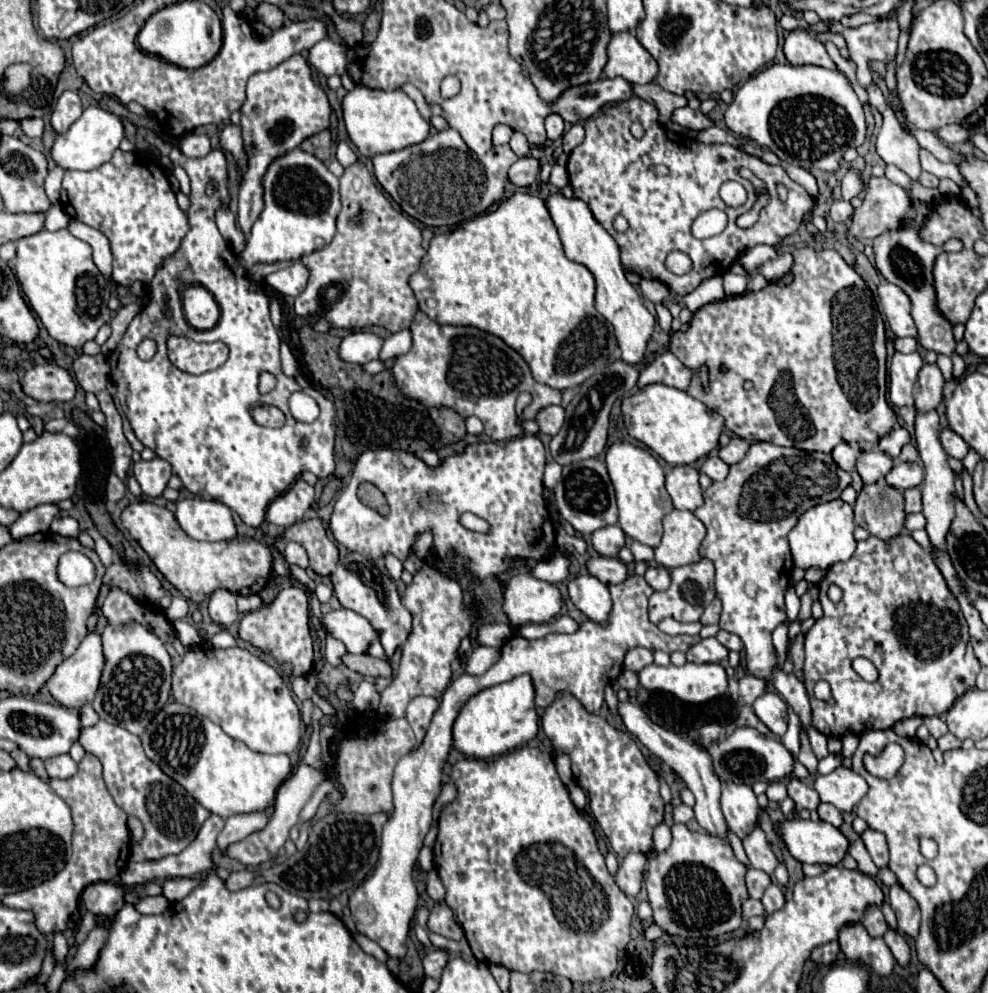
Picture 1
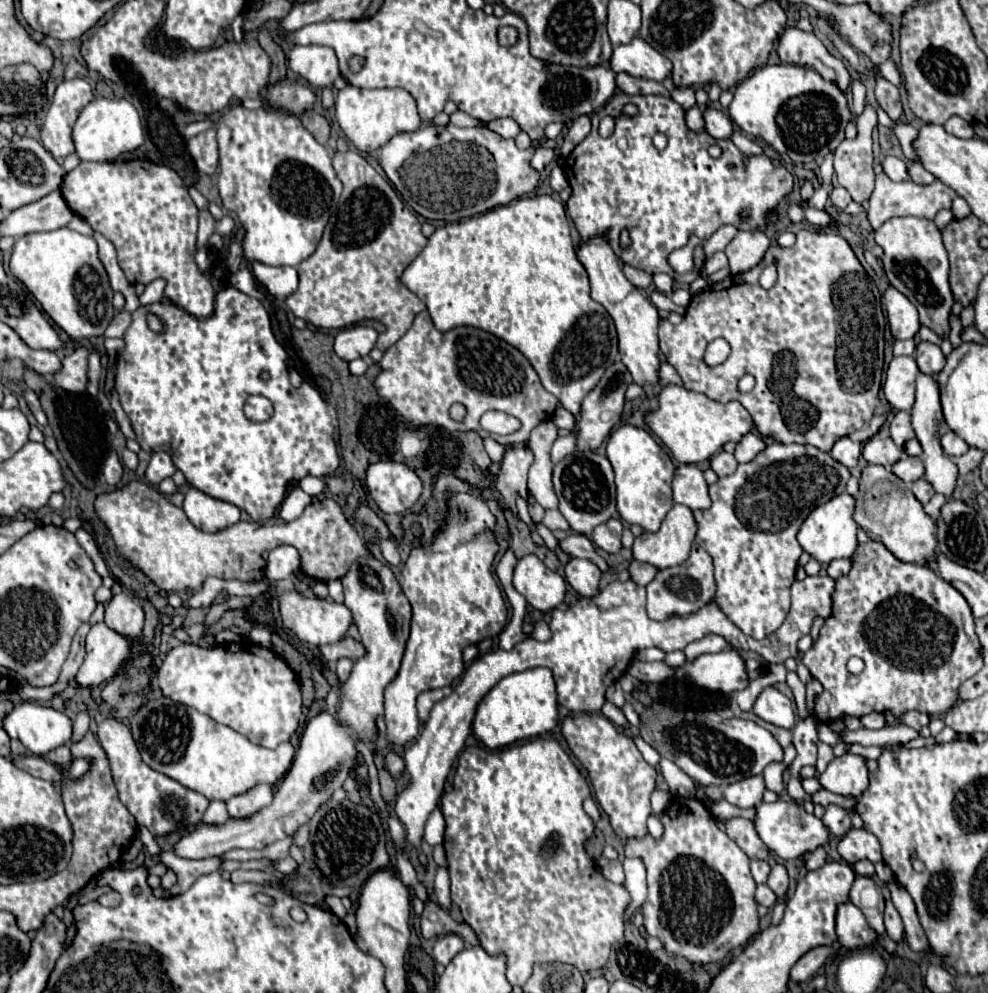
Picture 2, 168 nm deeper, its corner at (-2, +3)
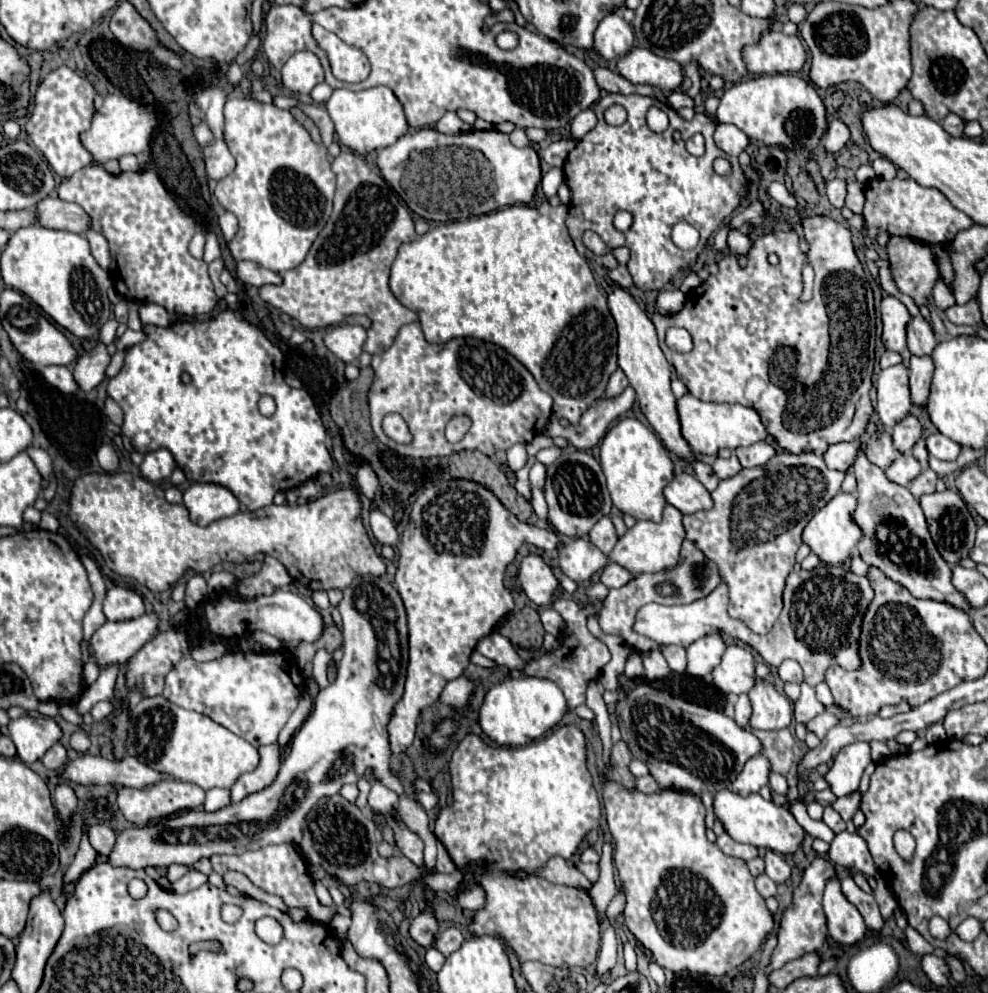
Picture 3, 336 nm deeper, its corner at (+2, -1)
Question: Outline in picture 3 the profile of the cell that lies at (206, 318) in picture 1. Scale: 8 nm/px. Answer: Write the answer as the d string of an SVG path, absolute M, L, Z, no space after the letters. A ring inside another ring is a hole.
M100 165L84 167L60 183L58 197L64 201L78 203L88 213L90 227L106 237L112 255L112 263L108 269L110 279L124 299L158 303L168 313L184 317L198 317L198 315L204 317L212 313L212 309L218 303L218 297L214 293L214 285L208 275L208 263L198 261L188 253L188 241L196 231L196 217L186 207L178 205L176 197L164 187L164 183L154 171L110 175Z

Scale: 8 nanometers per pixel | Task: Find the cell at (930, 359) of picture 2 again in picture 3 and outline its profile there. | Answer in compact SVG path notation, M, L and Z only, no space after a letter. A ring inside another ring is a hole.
M912 317L908 323L908 349L912 355L924 357L930 355L932 349L938 345L938 339L932 327L924 321L924 317Z

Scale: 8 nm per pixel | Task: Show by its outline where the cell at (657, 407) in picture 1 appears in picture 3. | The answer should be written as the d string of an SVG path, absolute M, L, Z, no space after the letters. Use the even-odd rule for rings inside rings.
M690 393L676 401L678 419L682 425L682 437L690 445L690 449L698 455L716 455L720 447L736 449L740 445L752 445L756 441L766 439L766 429L758 417L758 413L744 405L732 403L704 403Z

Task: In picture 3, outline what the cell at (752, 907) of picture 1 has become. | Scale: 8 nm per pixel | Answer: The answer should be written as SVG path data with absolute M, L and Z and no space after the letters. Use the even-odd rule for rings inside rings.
M760 875L760 877L756 879L756 889L758 889L758 893L760 893L764 899L776 895L776 885L774 885L774 881L772 881L768 875Z

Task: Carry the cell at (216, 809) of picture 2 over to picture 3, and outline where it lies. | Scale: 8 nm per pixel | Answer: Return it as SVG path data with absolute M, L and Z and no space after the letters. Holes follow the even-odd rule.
M210 789L206 793L206 801L204 801L204 811L212 813L216 809L224 809L230 805L230 791L228 789Z

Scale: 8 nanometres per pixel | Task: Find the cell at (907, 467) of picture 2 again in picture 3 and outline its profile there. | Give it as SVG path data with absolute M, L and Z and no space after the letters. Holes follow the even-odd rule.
M900 455L888 469L886 475L890 481L898 485L908 485L914 477L920 475L920 463L912 455Z

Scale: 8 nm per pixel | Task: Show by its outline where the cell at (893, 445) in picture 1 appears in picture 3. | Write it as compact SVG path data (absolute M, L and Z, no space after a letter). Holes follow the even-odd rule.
M914 415L904 417L904 421L898 421L892 429L892 441L900 453L910 453L912 445L920 439L922 429Z

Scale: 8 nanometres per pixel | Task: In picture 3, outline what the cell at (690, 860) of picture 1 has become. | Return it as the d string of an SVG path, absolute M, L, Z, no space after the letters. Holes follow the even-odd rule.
M606 783L604 785L604 809L606 809L606 819L608 819L608 829L612 833L612 841L614 841L614 865L618 869L618 877L628 893L628 901L626 901L626 909L624 909L624 925L628 927L628 931L654 955L654 961L664 967L670 969L674 973L680 971L692 971L692 973L702 973L702 975L724 975L736 967L740 967L754 951L760 949L764 937L772 931L772 913L766 909L764 899L758 895L756 887L754 887L754 877L750 879L746 861L738 859L738 857L728 857L722 853L722 849L716 843L710 843L706 839L706 809L700 801L698 795L688 793L688 791L674 791L674 789L664 789L652 795L644 795L640 791L626 791L624 787L620 787L618 783Z

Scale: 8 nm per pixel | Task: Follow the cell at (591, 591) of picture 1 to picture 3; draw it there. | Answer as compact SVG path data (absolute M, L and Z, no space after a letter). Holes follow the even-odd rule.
M572 539L558 551L558 565L572 581L590 581L590 577L606 565L604 553L586 539Z

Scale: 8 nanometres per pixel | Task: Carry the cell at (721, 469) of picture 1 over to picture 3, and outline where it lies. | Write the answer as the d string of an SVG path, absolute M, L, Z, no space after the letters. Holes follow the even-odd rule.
M730 455L728 459L722 459L722 457L716 457L714 465L712 465L714 473L718 475L718 479L728 479L728 477L734 477L742 467L736 459L736 455Z

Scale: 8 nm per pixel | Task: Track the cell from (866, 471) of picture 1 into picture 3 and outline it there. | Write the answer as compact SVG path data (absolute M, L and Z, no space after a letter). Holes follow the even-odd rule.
M876 431L864 447L864 453L870 463L878 465L880 469L886 469L898 455L898 451L892 445L892 437L888 431Z

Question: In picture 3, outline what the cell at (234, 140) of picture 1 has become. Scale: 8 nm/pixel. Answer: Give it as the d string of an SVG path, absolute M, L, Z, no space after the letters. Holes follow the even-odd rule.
M230 97L224 105L224 119L224 141L236 159L236 167L228 177L218 181L214 195L218 203L238 219L238 231L228 243L232 257L236 261L256 261L258 265L276 273L294 269L304 261L308 249L332 213L336 175L330 169L328 151L322 143L318 145L310 139L308 131L290 115L290 111L274 105L254 103L246 97Z

